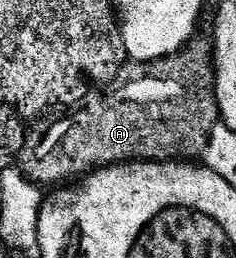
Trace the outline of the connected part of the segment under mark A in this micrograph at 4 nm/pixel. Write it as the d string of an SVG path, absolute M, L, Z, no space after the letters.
M197 35L176 55L169 55L155 62L126 62L112 82L92 90L78 104L72 106L70 111L71 115L57 120L49 127L46 120L38 120L36 123L41 132L33 126L26 132L18 168L34 185L45 189L49 185L55 187L78 180L103 167L125 162L196 160L204 156L210 135L220 122L213 42L208 36Z

